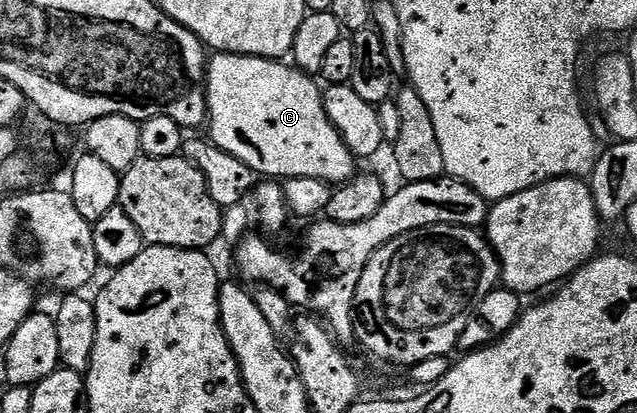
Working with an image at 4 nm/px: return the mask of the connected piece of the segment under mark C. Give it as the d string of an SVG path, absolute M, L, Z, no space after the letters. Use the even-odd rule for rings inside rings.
M220 52L207 61L209 139L263 178L317 178L338 186L356 175L357 157L325 114L320 85L290 63Z

